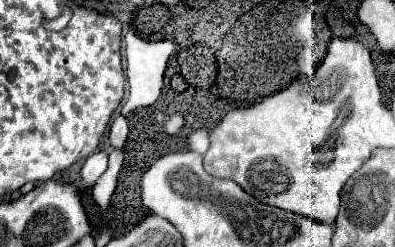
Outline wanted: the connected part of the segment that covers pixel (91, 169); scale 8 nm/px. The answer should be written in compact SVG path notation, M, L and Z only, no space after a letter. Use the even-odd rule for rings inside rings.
M95 152L83 162L79 174L87 186L93 186L105 174L105 170L107 170L107 152Z

